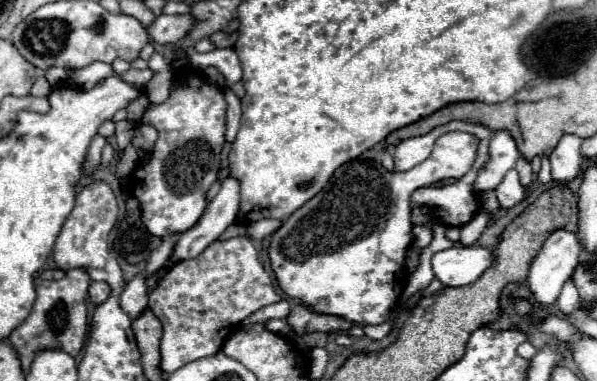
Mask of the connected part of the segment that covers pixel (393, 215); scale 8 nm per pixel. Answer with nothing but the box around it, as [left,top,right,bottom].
[270,131,478,325]

